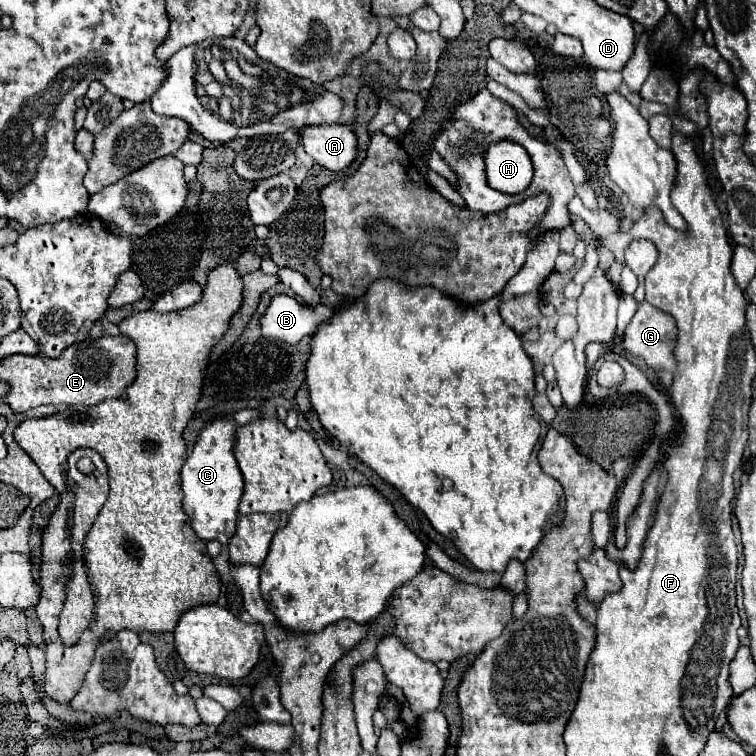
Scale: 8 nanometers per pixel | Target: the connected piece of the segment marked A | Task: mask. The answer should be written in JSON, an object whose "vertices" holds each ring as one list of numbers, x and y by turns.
{"vertices":[[306,126,300,130,300,144,320,166,342,170,356,158,356,136,350,126]]}

